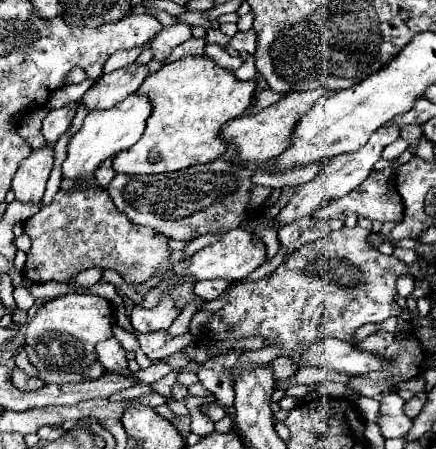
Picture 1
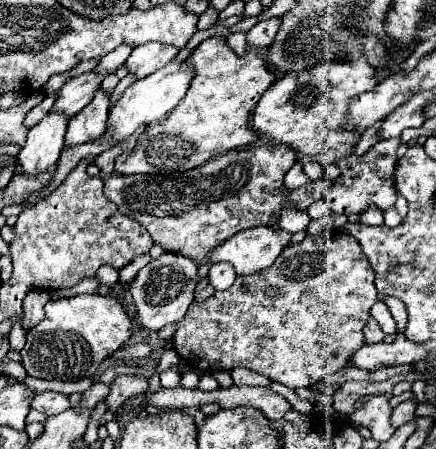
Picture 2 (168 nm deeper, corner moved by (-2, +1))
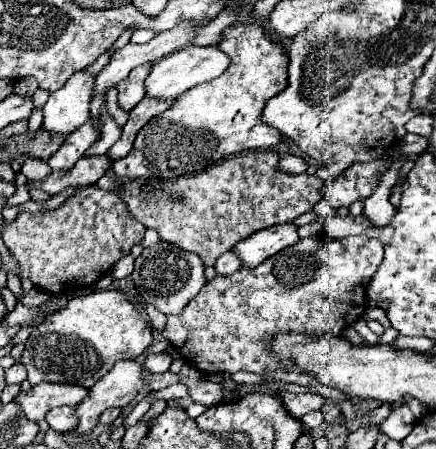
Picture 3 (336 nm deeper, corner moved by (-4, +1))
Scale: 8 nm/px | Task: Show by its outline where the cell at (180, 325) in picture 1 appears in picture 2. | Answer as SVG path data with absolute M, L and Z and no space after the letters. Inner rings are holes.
M206 276L201 280L195 289L194 301L205 301L208 297L211 297L215 293L215 289L209 282L208 277Z

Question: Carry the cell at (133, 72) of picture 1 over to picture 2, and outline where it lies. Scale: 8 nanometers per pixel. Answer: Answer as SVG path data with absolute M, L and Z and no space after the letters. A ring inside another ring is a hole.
M98 89L90 105L86 105L80 113L76 113L70 119L64 137L64 149L90 143L96 137L102 137L108 123L108 109L110 109L110 97L102 89Z

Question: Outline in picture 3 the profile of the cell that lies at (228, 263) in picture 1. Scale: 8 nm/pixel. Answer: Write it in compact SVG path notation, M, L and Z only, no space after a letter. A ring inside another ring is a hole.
M284 223L268 229L260 229L246 237L244 241L234 245L234 253L240 257L244 267L258 267L264 263L268 257L276 255L284 247L290 247L298 241L296 225L294 223Z

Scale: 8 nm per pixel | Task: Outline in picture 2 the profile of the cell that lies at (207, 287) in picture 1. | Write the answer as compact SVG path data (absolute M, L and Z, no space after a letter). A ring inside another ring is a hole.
M214 263L210 267L208 277L210 277L210 283L214 289L228 289L236 279L236 271L230 263Z

